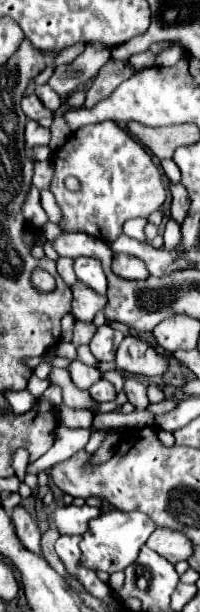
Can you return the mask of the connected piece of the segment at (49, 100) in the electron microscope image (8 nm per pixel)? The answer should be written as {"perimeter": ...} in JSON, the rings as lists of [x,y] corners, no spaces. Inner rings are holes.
{"perimeter":[[[45,84],[45,86],[37,86],[37,88],[35,88],[35,94],[37,94],[39,100],[43,102],[43,106],[49,108],[51,112],[55,112],[55,110],[61,106],[61,98],[59,98],[59,94],[51,92],[51,88],[49,88],[47,84]]]}

